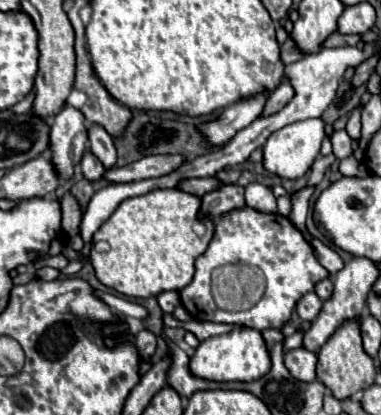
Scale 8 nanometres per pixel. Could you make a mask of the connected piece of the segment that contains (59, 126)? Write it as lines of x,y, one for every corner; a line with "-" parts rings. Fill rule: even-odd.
66,105
54,119
50,129
50,159
60,179
74,175
74,165
80,163
88,149
88,133
84,127
84,115

